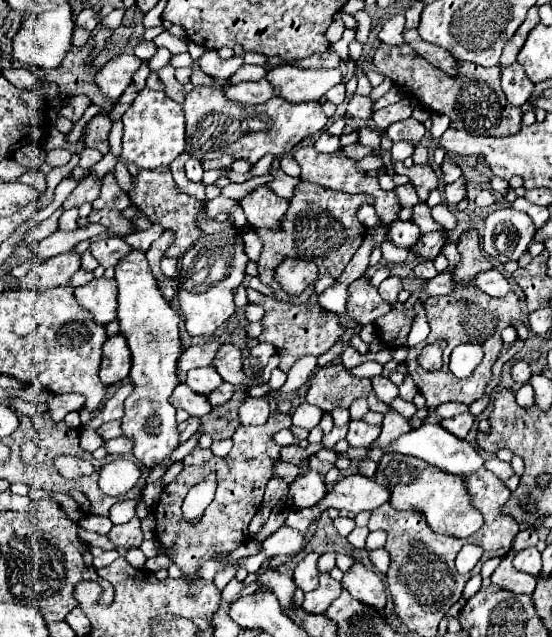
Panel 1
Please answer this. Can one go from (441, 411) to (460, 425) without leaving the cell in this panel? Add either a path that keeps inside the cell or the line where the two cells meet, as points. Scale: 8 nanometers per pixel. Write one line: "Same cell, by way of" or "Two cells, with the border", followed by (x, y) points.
Two cells, with the border (439, 421), (460, 415), (464, 412), (468, 412)

